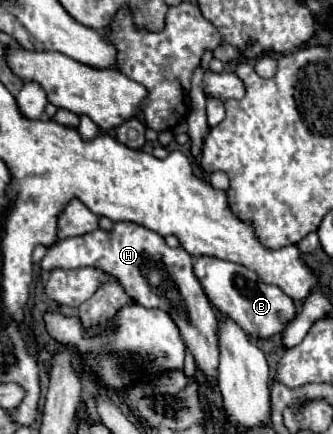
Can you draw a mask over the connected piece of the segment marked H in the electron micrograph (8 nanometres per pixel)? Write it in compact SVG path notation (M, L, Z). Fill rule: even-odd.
M116 222L112 232L104 232L104 230L96 230L92 234L82 234L82 236L72 236L62 240L56 246L50 246L44 260L40 262L40 266L44 266L44 270L54 270L54 268L80 268L80 266L96 266L102 268L104 272L112 274L118 278L118 282L122 284L122 288L126 290L126 294L136 300L138 304L146 306L146 308L160 308L164 312L168 312L172 316L172 320L176 322L176 326L180 328L182 340L186 344L186 348L190 350L190 354L194 356L196 362L196 370L200 372L200 378L204 380L204 384L208 388L212 388L216 384L216 364L220 358L220 344L216 344L216 324L218 324L218 316L212 308L212 304L208 302L198 278L192 272L192 256L184 250L184 248L170 248L164 244L164 238L140 224L134 222Z

